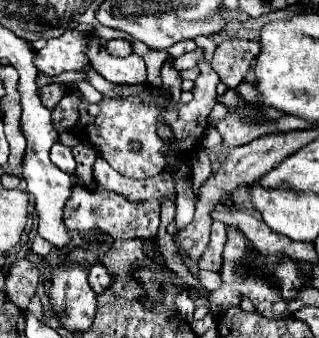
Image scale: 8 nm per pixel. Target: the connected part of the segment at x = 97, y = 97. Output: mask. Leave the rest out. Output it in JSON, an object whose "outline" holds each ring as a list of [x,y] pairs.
{"outline":[[[80,81],[77,83],[70,83],[70,85],[74,85],[78,87],[81,93],[85,96],[86,100],[90,103],[99,103],[103,95],[99,93],[92,85],[88,82]]]}

